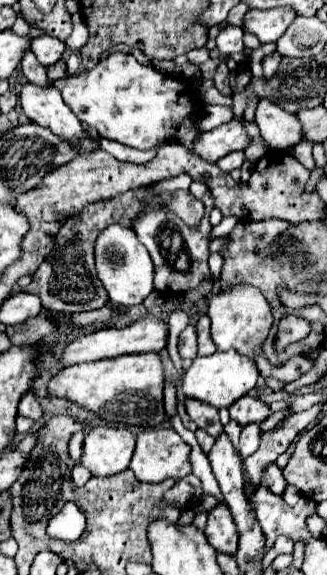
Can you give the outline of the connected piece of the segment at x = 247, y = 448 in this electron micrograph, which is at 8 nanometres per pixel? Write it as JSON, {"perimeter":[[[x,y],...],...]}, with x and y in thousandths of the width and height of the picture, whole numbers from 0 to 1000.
{"perimeter":[[[783,736],[746,739],[740,757],[734,757],[734,774],[728,774],[734,791],[765,795],[789,781],[789,767],[795,767],[795,743]]]}

